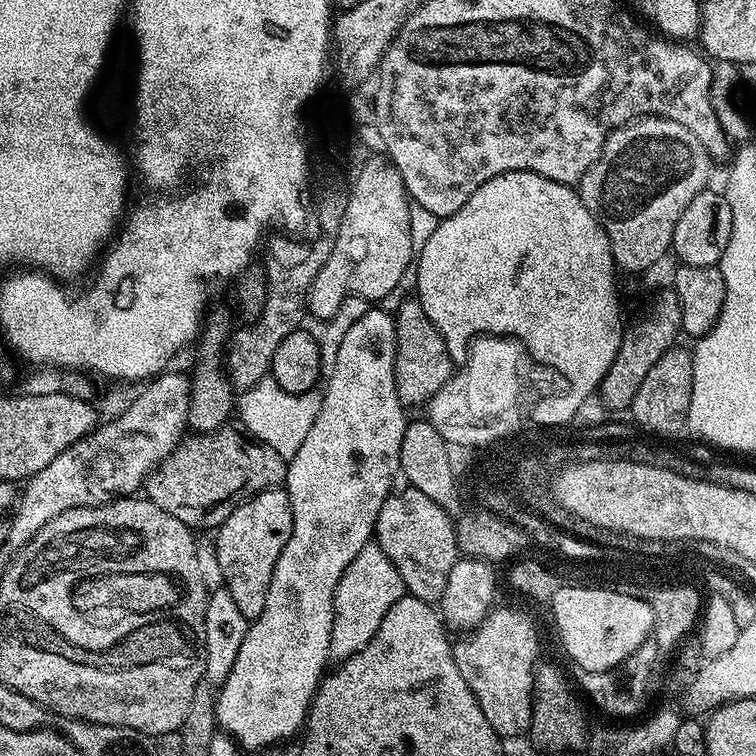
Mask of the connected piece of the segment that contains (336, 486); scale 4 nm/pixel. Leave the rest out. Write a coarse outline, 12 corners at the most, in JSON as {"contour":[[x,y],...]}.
{"contour":[[396,318],[346,330],[287,461],[292,533],[216,692],[241,749],[303,729],[334,590],[400,471]]}

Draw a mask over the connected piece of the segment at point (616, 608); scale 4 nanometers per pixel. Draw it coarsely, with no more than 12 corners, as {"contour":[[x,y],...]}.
{"contour":[[612,592],[550,606],[582,671],[619,669],[646,642],[654,610]]}

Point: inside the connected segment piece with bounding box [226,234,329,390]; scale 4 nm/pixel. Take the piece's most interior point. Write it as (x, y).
(290, 266)

